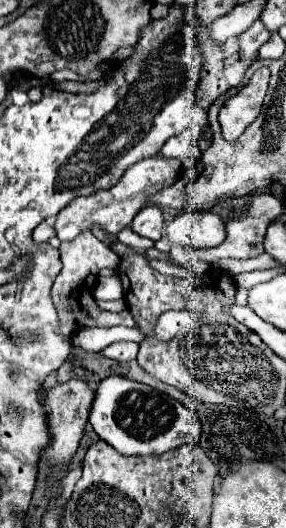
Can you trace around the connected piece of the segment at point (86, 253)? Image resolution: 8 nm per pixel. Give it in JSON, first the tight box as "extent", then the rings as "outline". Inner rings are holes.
{"extent":[51,232,135,344],"outline":[[[81,232],[75,240],[61,242],[59,252],[61,252],[63,270],[61,270],[61,274],[57,276],[57,280],[55,280],[53,288],[51,288],[51,298],[53,298],[53,304],[57,308],[57,316],[59,316],[57,334],[61,334],[67,342],[73,344],[73,334],[79,328],[97,328],[97,326],[111,328],[111,326],[117,326],[117,324],[135,328],[135,320],[133,320],[133,316],[129,316],[129,310],[119,312],[119,314],[101,312],[97,308],[96,300],[92,295],[92,289],[97,280],[99,270],[101,268],[118,268],[119,256],[111,248],[101,244],[101,240],[97,240],[91,232]]]}

